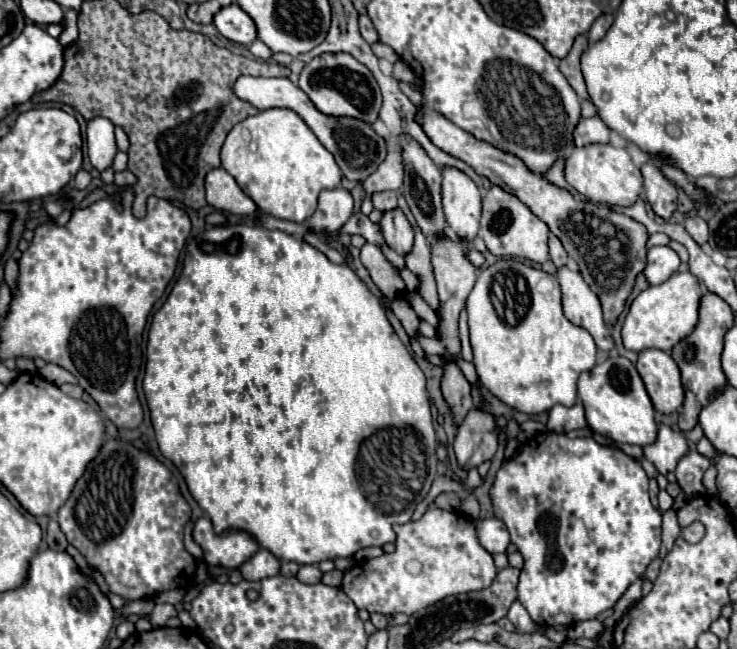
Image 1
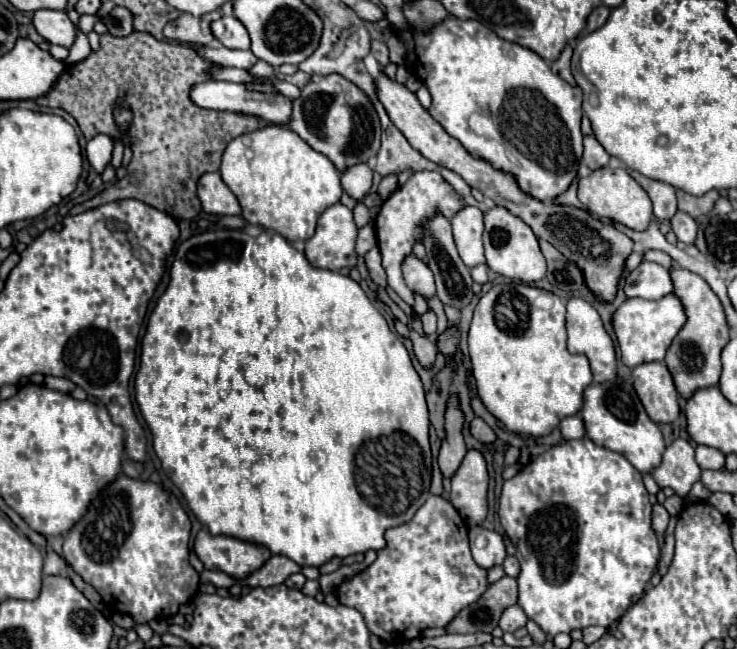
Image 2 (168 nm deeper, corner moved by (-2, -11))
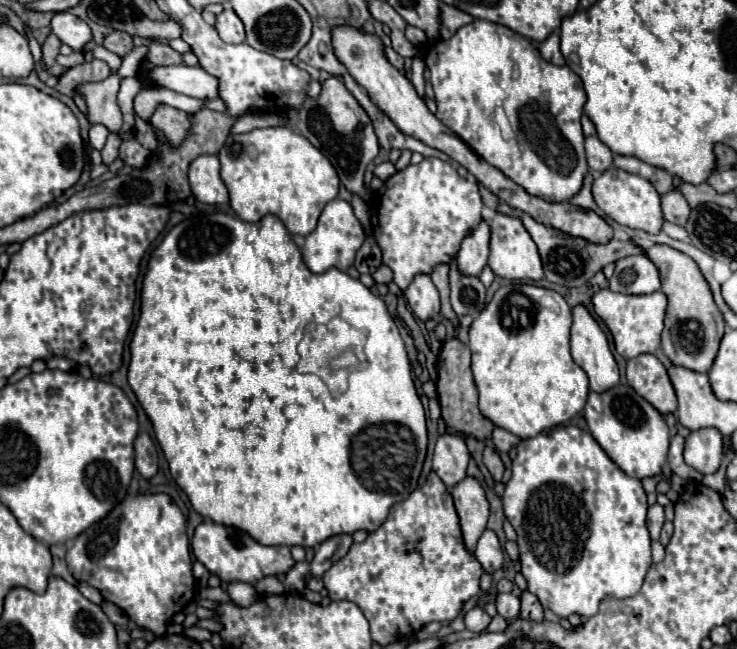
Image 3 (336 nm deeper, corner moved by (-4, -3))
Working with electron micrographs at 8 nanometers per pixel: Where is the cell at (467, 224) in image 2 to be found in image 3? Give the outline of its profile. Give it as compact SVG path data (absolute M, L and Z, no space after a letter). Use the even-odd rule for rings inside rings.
M482 219L472 231L464 237L464 243L458 251L458 267L466 275L480 275L482 267L488 261L488 241L490 241L490 229L488 223Z

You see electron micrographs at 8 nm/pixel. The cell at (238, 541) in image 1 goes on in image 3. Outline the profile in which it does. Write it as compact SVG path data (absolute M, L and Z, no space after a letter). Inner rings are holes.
M204 521L196 527L192 537L192 551L196 559L214 575L218 575L224 583L230 581L246 581L256 583L266 575L284 575L292 569L294 561L288 547L266 547L254 541L248 533L218 525L212 521Z

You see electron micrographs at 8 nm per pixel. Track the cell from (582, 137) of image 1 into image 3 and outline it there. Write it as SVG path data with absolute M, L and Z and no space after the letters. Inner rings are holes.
M586 137L586 159L592 169L602 173L612 165L612 151L598 137Z

